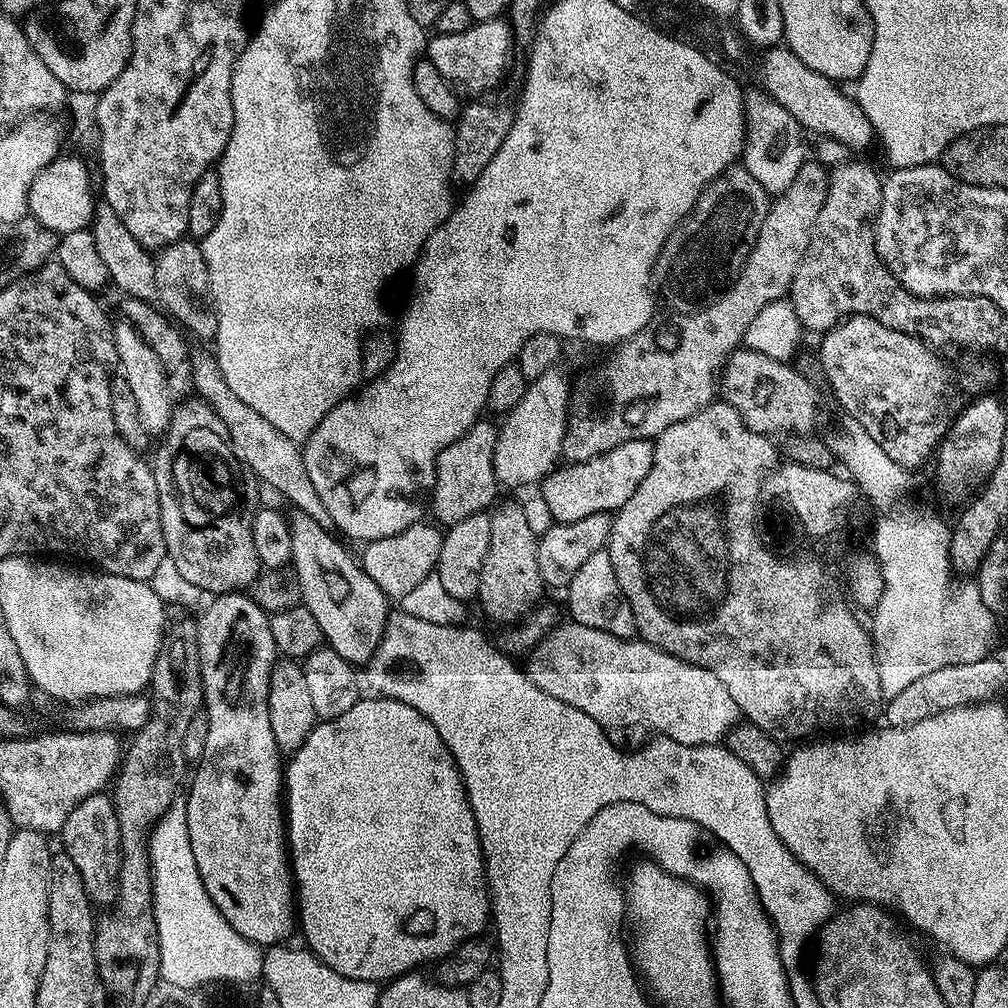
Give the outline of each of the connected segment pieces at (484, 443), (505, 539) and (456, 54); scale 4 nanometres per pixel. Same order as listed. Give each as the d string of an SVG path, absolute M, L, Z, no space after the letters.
M481 418L472 424L450 446L446 446L436 459L436 477L430 489L430 512L441 525L462 522L470 514L491 509L497 499L498 481L494 474L494 446L498 435L497 425L487 418Z
M508 500L499 504L490 512L490 550L486 562L482 562L478 604L484 607L485 614L492 620L516 622L541 603L540 595L546 592L546 585L542 582L542 574L538 574L538 537L526 523L522 503Z
M504 18L473 22L458 34L436 34L427 41L426 58L434 62L438 74L457 89L465 88L470 94L484 94L504 76L512 60L513 32Z

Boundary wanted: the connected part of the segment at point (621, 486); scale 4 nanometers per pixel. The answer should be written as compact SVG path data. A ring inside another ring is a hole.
M631 440L598 458L581 458L577 464L561 463L553 468L538 484L538 494L546 498L553 521L578 522L578 518L587 518L589 514L615 513L638 490L642 478L650 474L654 462L652 446L652 440Z

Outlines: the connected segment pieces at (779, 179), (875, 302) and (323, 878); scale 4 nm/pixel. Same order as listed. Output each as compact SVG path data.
M768 106L772 108L752 108L745 107L744 110L744 150L742 153L742 167L746 169L762 186L762 190L768 193L769 197L775 198L780 196L794 182L798 170L802 170L805 160L809 159L810 152L804 149L805 129L794 122L794 114L790 110L779 106Z
M849 158L829 171L828 189L822 210L816 219L816 227L808 243L806 254L792 279L790 301L801 329L817 334L828 332L835 324L850 316L873 316L884 320L883 296L898 292L896 279L888 273L872 241L871 223L876 218L882 198L882 176L866 164Z
M384 696L361 698L357 704L350 706L350 710L346 710L346 714L342 714L333 720L317 723L316 728L310 730L306 742L302 742L298 746L298 750L287 757L283 769L284 791L282 793L282 803L286 809L286 847L292 865L294 899L298 909L298 928L302 933L302 936L304 932L305 942L303 941L303 943L306 945L307 951L316 955L316 957L318 957L326 966L330 966L330 970L338 970L338 974L342 974L346 978L371 980L373 982L387 982L424 966L420 964L428 964L431 960L434 960L433 962L444 960L455 951L460 943L464 943L467 940L471 940L481 935L480 931L483 930L484 923L487 925L490 920L490 907L487 878L484 874L484 851L480 845L480 835L478 834L478 826L476 825L477 821L472 813L472 807L468 801L468 795L464 789L464 783L460 777L460 771L454 762L454 758L450 754L450 750L442 742L438 730L434 730L434 726L430 726L430 722L426 718L422 718L422 714L418 714L418 710L414 710L414 706L406 706L406 702L388 700Z

